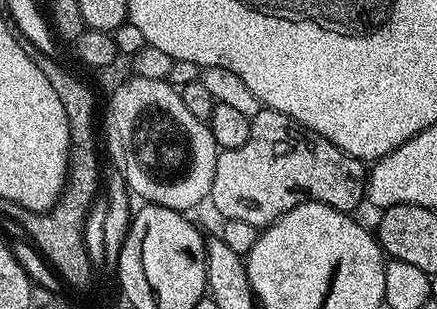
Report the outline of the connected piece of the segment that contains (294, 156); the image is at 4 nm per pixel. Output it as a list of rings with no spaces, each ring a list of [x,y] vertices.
[[[260,109],[256,115],[251,116],[249,141],[245,141],[241,149],[219,151],[209,203],[220,211],[223,219],[249,221],[249,225],[256,229],[271,226],[285,213],[289,213],[289,209],[308,201],[324,203],[338,211],[351,213],[367,194],[368,174],[364,160],[355,159],[349,153],[337,149],[337,145],[285,117],[285,113]]]

